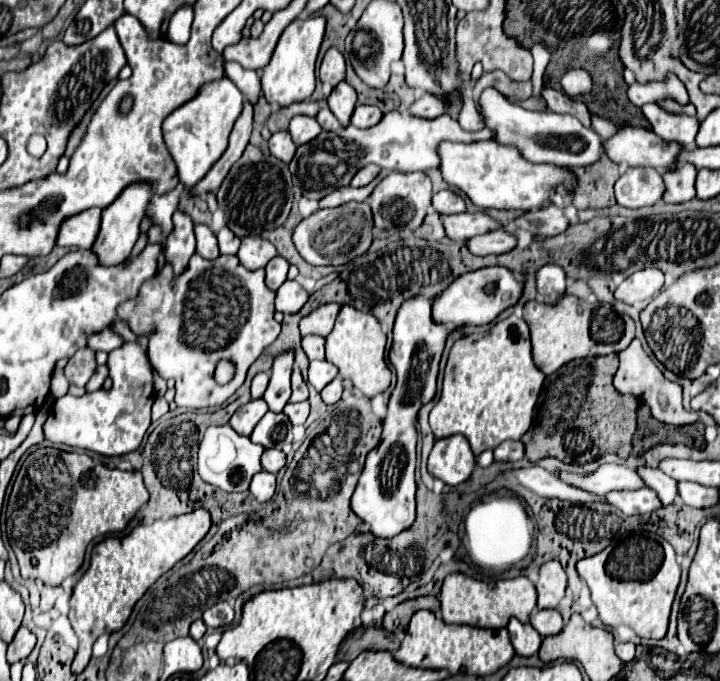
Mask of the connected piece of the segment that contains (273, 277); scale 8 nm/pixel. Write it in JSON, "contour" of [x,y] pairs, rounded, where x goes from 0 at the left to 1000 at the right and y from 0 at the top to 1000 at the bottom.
{"contour":[[[385,374],[385,377],[379,377],[379,380],[371,386],[368,398],[371,398],[371,410],[368,410],[371,421],[379,424],[379,427],[385,427],[385,421],[390,421],[390,416],[399,413],[401,386],[399,386],[393,377]]]}

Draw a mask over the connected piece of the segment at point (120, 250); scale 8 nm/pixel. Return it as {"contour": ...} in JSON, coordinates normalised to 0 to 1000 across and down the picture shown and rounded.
{"contour":[[[185,269],[149,307],[143,307],[140,339],[129,360],[129,369],[138,374],[138,383],[143,389],[171,386],[182,374],[196,342],[193,333],[196,333],[196,325],[201,322],[201,304],[207,304],[210,289],[213,289],[213,275],[207,275],[207,269]]]}

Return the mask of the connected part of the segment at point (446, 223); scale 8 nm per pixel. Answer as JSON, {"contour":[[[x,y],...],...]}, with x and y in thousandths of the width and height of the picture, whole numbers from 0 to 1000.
{"contour":[[[671,310],[663,313],[635,313],[635,316],[613,316],[618,342],[629,354],[649,354],[682,336],[690,336],[690,327]]]}

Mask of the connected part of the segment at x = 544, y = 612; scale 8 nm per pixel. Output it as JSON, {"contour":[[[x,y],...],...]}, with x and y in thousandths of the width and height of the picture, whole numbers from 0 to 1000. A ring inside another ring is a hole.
{"contour":[[[751,894],[751,897],[746,897],[743,903],[738,903],[738,915],[749,927],[751,935],[774,932],[785,921],[782,906],[779,906],[779,900],[774,894]]]}

